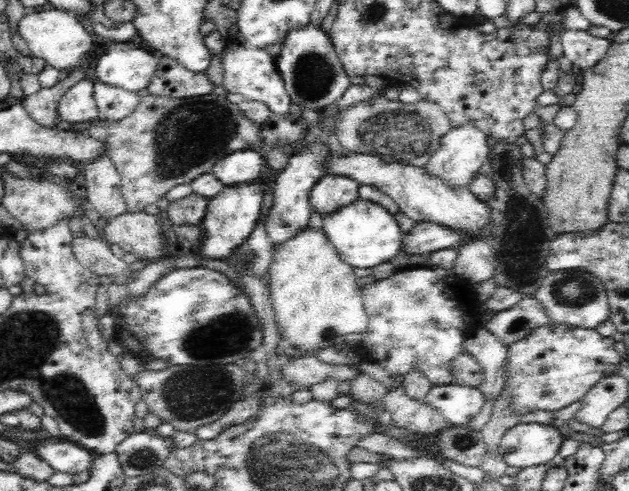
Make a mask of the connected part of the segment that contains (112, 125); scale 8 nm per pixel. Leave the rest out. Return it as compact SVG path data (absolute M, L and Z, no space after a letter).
M148 93L147 96L140 98L136 109L128 117L121 120L97 118L91 122L86 133L106 143L108 155L122 180L122 195L126 211L134 213L143 212L147 205L155 204L173 186L189 184L198 176L211 173L212 166L228 154L245 149L254 151L261 149L262 138L259 138L259 129L243 114L239 105L230 102L225 95L209 93L198 97L169 99Z

